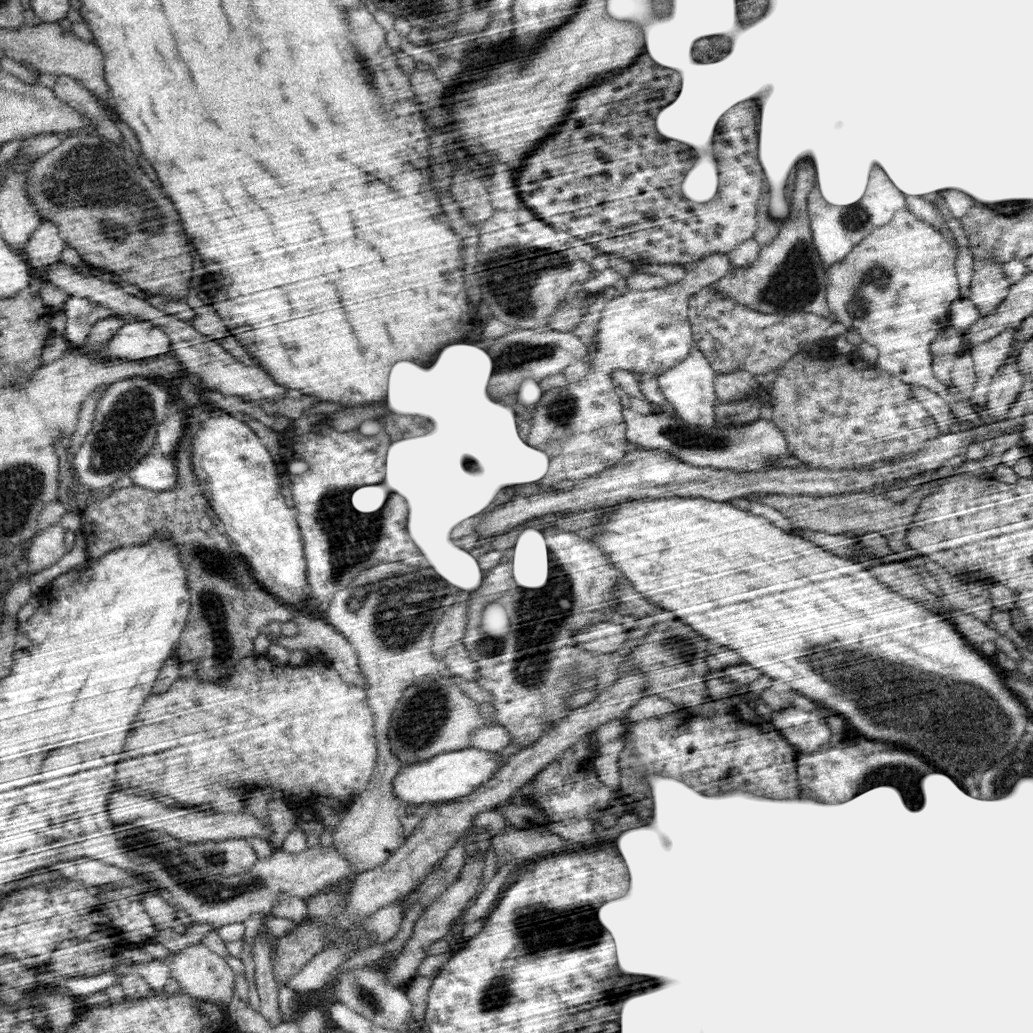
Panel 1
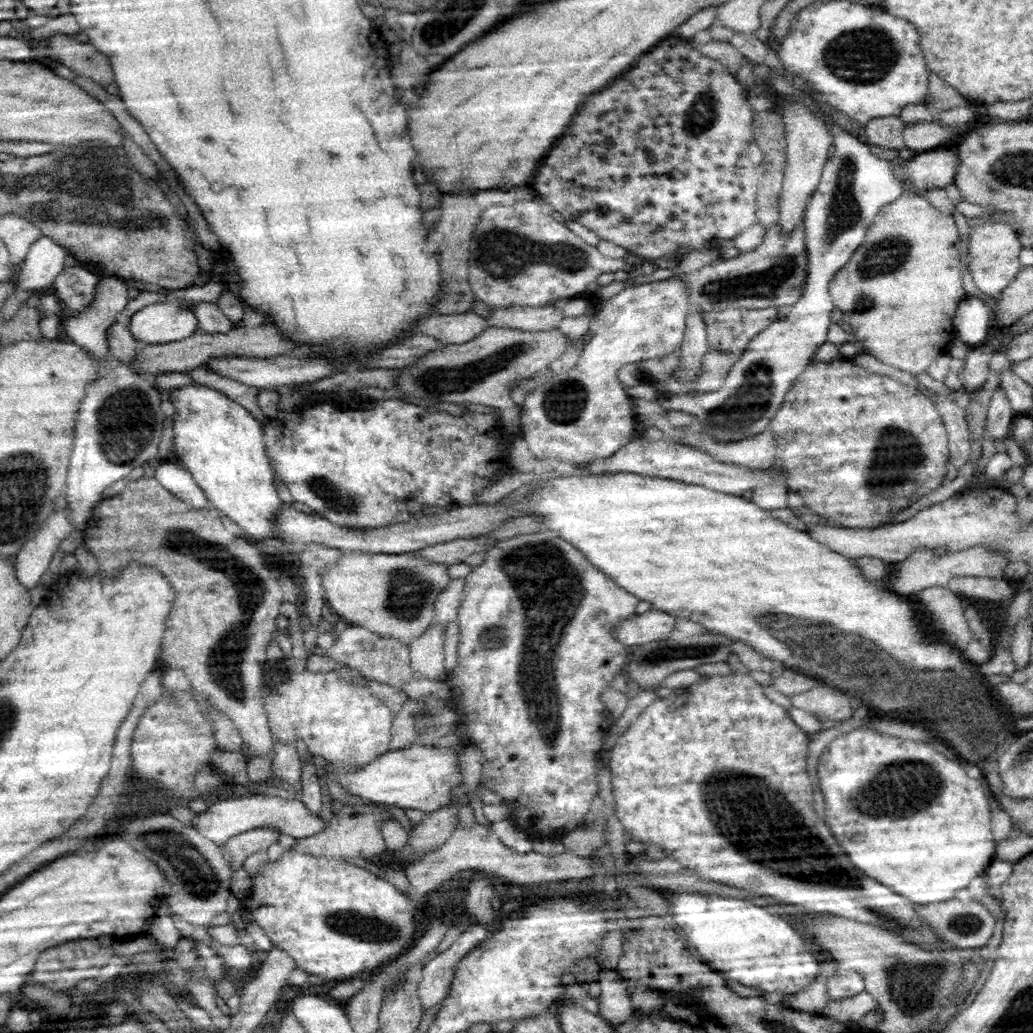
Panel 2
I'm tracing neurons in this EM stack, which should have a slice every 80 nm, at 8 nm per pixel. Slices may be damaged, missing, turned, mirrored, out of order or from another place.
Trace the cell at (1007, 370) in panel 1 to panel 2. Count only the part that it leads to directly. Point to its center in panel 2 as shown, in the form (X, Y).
(1000, 415)

